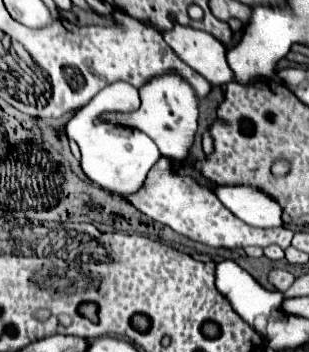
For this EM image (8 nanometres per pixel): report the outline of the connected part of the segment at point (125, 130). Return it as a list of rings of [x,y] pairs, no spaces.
[[[115,82],[103,88],[103,92],[99,92],[95,100],[87,104],[87,108],[83,108],[83,112],[75,114],[67,122],[67,136],[75,140],[77,146],[81,148],[81,168],[85,176],[91,182],[99,184],[101,188],[119,196],[127,192],[135,192],[139,184],[143,184],[147,172],[161,158],[161,152],[141,130],[107,122],[103,120],[103,114],[105,112],[135,112],[139,104],[141,104],[139,90],[135,86],[127,82]]]

